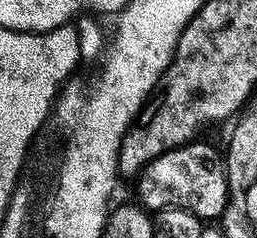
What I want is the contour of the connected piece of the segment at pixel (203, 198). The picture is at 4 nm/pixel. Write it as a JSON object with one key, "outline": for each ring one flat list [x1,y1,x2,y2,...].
{"outline":[[191,141,184,147,177,147,160,157,156,157,137,176,138,199,137,202,151,213,157,213,166,208,178,208,190,211,201,221,218,221,226,211,226,198,230,195,228,181,226,180,226,164,223,156,214,147,206,143]]}

